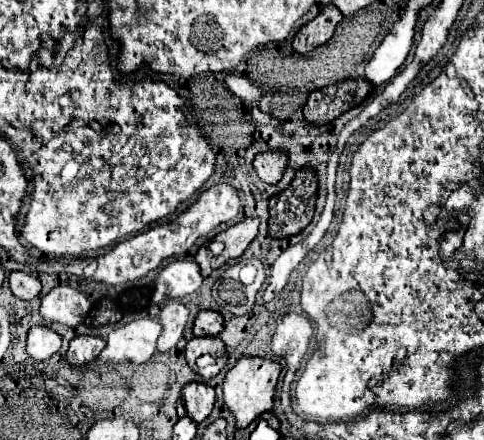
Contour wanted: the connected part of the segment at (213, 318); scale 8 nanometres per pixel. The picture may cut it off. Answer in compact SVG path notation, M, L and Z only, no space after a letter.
M201 311L193 325L195 337L217 337L223 331L223 317L217 311Z

